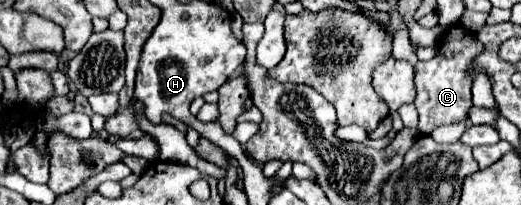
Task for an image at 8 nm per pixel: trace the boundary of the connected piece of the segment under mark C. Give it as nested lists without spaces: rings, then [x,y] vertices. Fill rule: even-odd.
[[[460,22],[452,24],[438,40],[438,48],[432,60],[428,62],[418,62],[414,66],[414,84],[416,84],[416,100],[414,106],[420,114],[420,124],[418,132],[420,134],[430,134],[434,128],[444,126],[444,124],[454,124],[460,122],[468,116],[472,108],[472,74],[474,74],[474,58],[484,52],[482,42]]]

